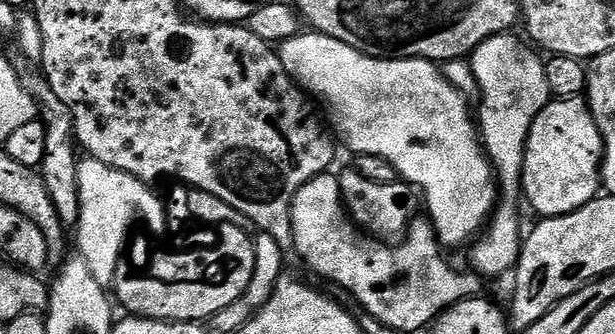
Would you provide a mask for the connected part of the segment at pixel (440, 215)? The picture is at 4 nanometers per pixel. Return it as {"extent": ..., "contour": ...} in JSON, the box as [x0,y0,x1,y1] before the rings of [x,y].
{"extent":[277,32,494,248],"contour":[[[303,32],[297,34],[295,38],[284,40],[277,47],[277,51],[280,56],[280,64],[284,64],[284,68],[291,80],[298,83],[303,90],[313,95],[316,102],[316,97],[318,97],[319,103],[317,102],[317,105],[320,107],[320,110],[320,105],[322,105],[323,111],[321,110],[321,113],[324,115],[329,129],[333,131],[337,141],[341,145],[343,142],[348,149],[354,150],[353,153],[355,155],[371,154],[372,156],[384,156],[384,160],[388,160],[392,164],[392,168],[396,168],[401,181],[409,184],[411,187],[417,188],[420,194],[420,189],[422,189],[423,195],[421,194],[421,197],[424,199],[424,210],[425,206],[427,210],[425,213],[428,215],[429,221],[434,227],[434,232],[438,236],[439,243],[443,247],[449,248],[449,246],[464,245],[485,224],[486,217],[494,210],[494,170],[490,167],[490,162],[486,159],[486,154],[482,151],[481,144],[478,143],[478,134],[474,131],[474,122],[470,119],[470,112],[466,108],[467,99],[464,97],[462,91],[457,90],[447,80],[445,73],[435,63],[426,62],[423,58],[373,58],[367,54],[360,53],[356,48],[352,48],[340,40],[317,32]]]}

